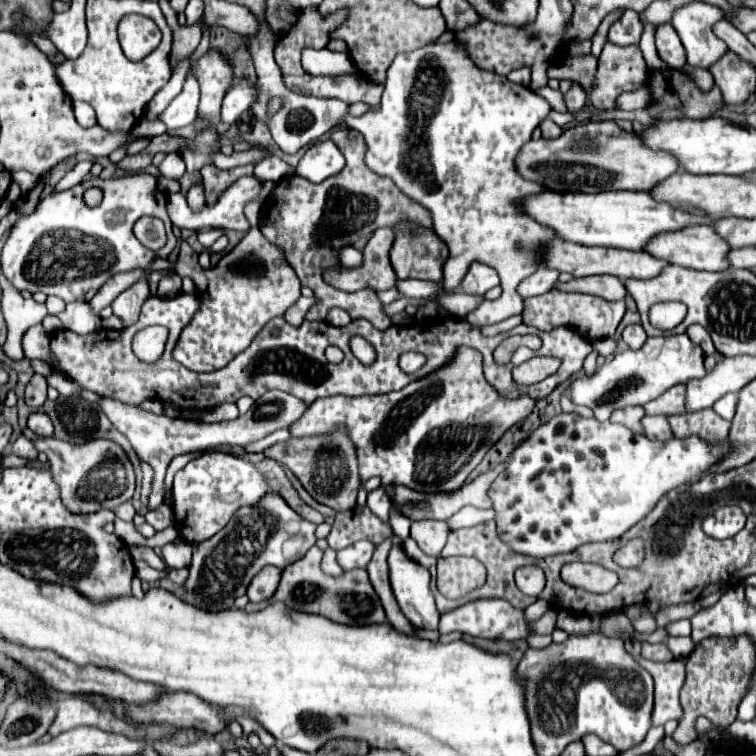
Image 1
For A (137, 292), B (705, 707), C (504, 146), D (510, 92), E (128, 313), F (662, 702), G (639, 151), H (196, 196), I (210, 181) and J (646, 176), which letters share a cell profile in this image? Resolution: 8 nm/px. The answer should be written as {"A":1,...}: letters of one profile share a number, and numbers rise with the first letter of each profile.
{"A":1,"B":2,"C":3,"D":3,"E":1,"F":4,"G":5,"H":6,"I":7,"J":5}

